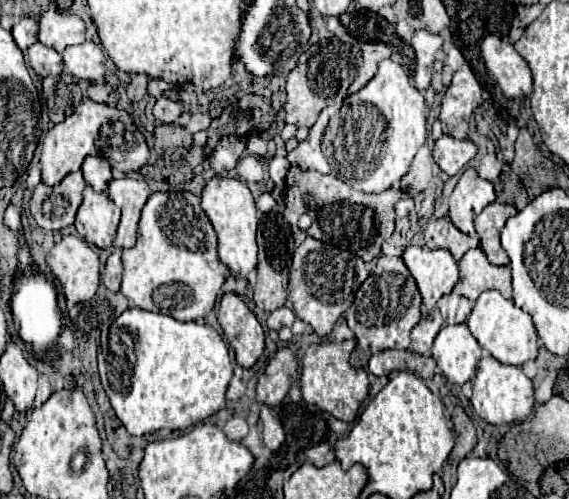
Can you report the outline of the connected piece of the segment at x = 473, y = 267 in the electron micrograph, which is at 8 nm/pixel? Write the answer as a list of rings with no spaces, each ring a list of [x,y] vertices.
[[[470,249],[460,261],[460,279],[454,287],[454,293],[476,301],[482,291],[498,289],[506,299],[512,297],[510,267],[492,265],[482,249]]]

